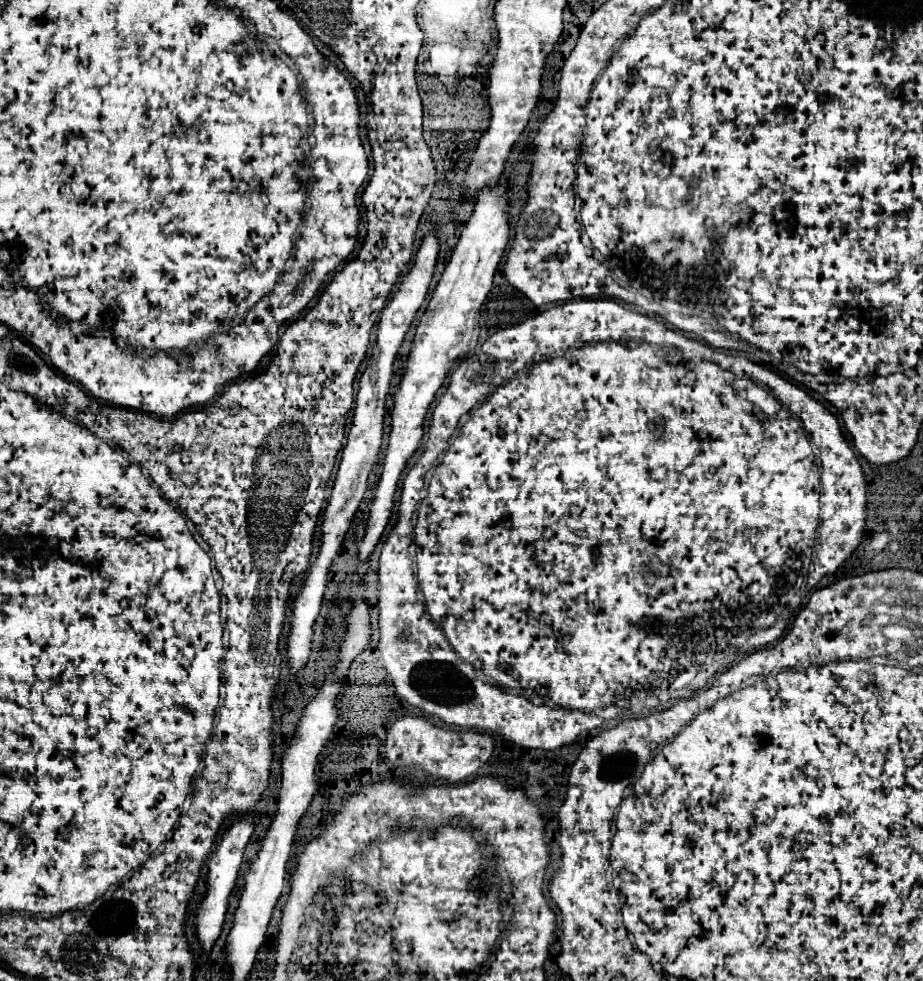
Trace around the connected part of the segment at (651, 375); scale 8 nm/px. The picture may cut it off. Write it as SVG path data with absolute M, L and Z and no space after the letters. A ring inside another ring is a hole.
M572 300L572 302L566 302L566 304L556 304L556 306L552 306L552 308L548 308L548 310L546 310L546 312L542 312L542 314L536 314L536 316L534 316L534 318L528 318L528 320L524 320L524 322L522 322L522 324L516 324L516 326L510 326L510 328L502 328L502 330L498 330L498 332L496 332L496 334L492 334L492 336L490 336L490 338L488 338L488 342L486 342L486 344L484 344L484 346L482 346L482 350L484 350L484 354L488 354L488 356L490 356L490 360L488 360L488 362L484 362L484 364L480 364L480 362L466 362L466 364L464 364L464 374L462 374L462 378L456 378L456 374L454 374L454 378L452 378L452 380L450 380L450 386L448 386L448 392L446 392L446 394L444 394L444 396L442 396L442 398L440 398L440 400L438 400L438 406L436 406L436 408L434 408L434 412L432 412L432 424L430 424L430 430L428 430L428 444L426 444L426 452L424 452L424 454L422 454L422 458L420 458L420 460L418 460L418 464L416 464L416 466L412 466L412 468L410 468L410 472L408 472L408 474L406 474L406 478L404 478L404 479L403 479L403 484L402 484L402 494L401 494L401 500L400 500L400 506L399 506L399 510L398 510L398 512L397 512L397 514L396 514L396 516L397 516L397 519L396 519L396 523L395 523L395 524L394 524L394 526L393 526L393 527L392 527L392 529L391 529L391 531L390 531L390 533L389 533L389 535L388 535L388 536L389 536L389 537L387 537L387 539L386 539L386 542L384 542L384 546L382 546L382 556L380 556L380 568L378 568L378 586L380 586L380 598L378 598L378 608L380 608L380 646L378 646L378 648L380 648L380 654L382 654L382 658L384 658L384 666L386 666L386 670L387 670L387 671L388 671L388 674L390 674L390 678L392 678L392 682L394 682L394 686L396 686L396 692L398 692L398 696L400 696L400 698L404 698L404 700L408 700L408 702L410 702L410 704L412 704L412 706L416 706L416 708L420 708L420 710L422 710L422 712L424 712L424 714L430 714L430 716L436 716L436 718L440 718L440 720L442 720L442 722L446 722L446 724L450 724L450 726L458 726L458 728L474 728L474 730L476 730L476 728L478 728L478 730L484 730L484 732L492 732L492 734L500 734L500 736L502 736L502 738L504 738L504 740L508 740L508 742L512 742L512 744L516 744L516 746L522 746L522 748L540 748L540 750L556 750L556 748L560 748L560 746L566 746L566 744L572 744L572 742L576 742L576 738L578 738L578 736L580 736L580 734L584 734L584 732L590 732L590 730L594 730L594 728L598 728L598 726L602 726L602 724L606 724L606 722L610 722L610 720L614 720L614 718L622 718L622 716L624 716L624 718L634 718L634 716L640 716L640 714L642 714L642 716L644 716L644 714L652 714L652 712L656 712L656 708L658 708L658 710L660 710L660 708L668 708L668 706L670 706L670 704L672 704L672 702L678 702L678 700L684 700L684 698L690 698L690 696L692 696L692 694L694 694L694 692L700 692L700 690L704 690L704 688L706 688L706 686L710 686L710 682L712 682L712 680L714 680L714 678L716 678L716 676L720 676L720 674L722 674L722 672L724 672L724 670L728 670L728 668L730 668L730 666L732 666L732 664L736 664L736 660L740 660L740 658L742 658L742 656L746 656L746 654L750 654L750 652L752 652L752 650L756 650L756 648L760 648L760 646L766 646L766 644L772 644L772 642L776 642L776 640L778 640L778 638L780 638L780 636L782 636L782 632L784 632L784 628L786 628L786 620L788 620L788 618L790 618L790 616L794 616L794 612L798 612L798 610L800 610L800 608L802 608L802 604L804 604L804 600L806 600L806 594L808 594L808 588L806 588L806 586L804 586L804 584L806 584L806 574L808 574L808 584L810 584L810 586L814 586L814 584L816 584L816 582L818 582L818 580L820 580L820 578L822 578L822 576L826 576L826 574L834 574L834 572L836 572L836 570L838 570L838 568L840 568L840 566L842 566L842 562L844 562L844 560L846 560L846 558L850 558L850 554L852 554L852 552L854 552L854 550L856 550L856 546L858 546L858 544L860 544L860 540L862 540L862 532L864 532L864 526L866 526L866 488L864 488L864 474L862 474L862 468L860 468L860 462L858 462L858 458L856 458L856 454L854 454L854 450L852 450L852 448L850 448L850 444L848 444L848 442L846 442L846 438L844 438L844 436L842 436L842 430L840 430L840 426L838 426L838 420L836 420L836 418L834 418L834 416L832 416L832 414L830 414L830 412L828 412L828 410L826 410L826 408L824 408L824 406L822 406L822 404L820 404L820 402L816 402L816 400L814 400L814 398L812 398L812 396L808 396L808 394L806 394L806 392L804 392L804 390L802 390L802 388L798 388L798 386L794 386L794 384L792 384L792 382L788 382L788 380L786 380L786 378L782 378L782 376L780 376L780 374L776 374L776 372L772 372L772 370L768 370L768 368L764 368L764 366L758 366L758 364L754 364L754 362L750 362L750 360L748 360L748 358L744 358L744 356L732 356L732 354L726 354L726 352L720 352L720 350L714 350L714 348L710 348L710 346L706 346L706 344L704 344L704 358L712 358L712 362L708 362L708 360L702 360L702 356L698 356L698 354L692 354L692 352L680 352L680 350L700 350L700 342L696 342L696 340L690 340L690 338L686 338L686 336L684 336L684 334L680 334L680 332L674 332L674 330L670 330L670 328L666 328L666 326L664 326L664 324L662 324L662 322L658 322L658 320L654 320L654 318L648 318L648 316L642 316L642 314L638 314L638 312L632 312L632 310L628 310L628 308L624 308L624 306L622 306L622 304L618 304L618 302L614 302L614 300ZM608 340L642 340L642 342L608 342ZM548 354L552 354L552 360L548 360L548 358L546 358L546 356L548 356ZM472 370L474 370L474 372L476 372L476 374L480 374L480 372L482 372L482 370L484 370L484 372L486 372L486 370L490 370L490 372L492 372L492 374L494 374L494 378L492 378L492 380L488 380L488 382L478 382L478 380L472 380L472 378L474 378L474 376L476 376L476 374L474 374L474 372L472 372ZM482 400L484 400L484 404L482 404L482 406L480 406L480 408L478 408L478 410L472 410L472 408L474 408L474 406L476 406L476 404L480 404L480 402L482 402ZM470 410L472 410L472 414L470 414L470 420L468 420L468 422L466 422L466 424L464 424L464 426L462 426L462 428L460 428L460 430L458 430L458 432L456 432L456 428L458 428L458 422L460 422L460 416L462 416L462 414L466 414L466 412L470 412ZM802 428L804 428L804 430L806 430L806 432L808 432L808 434L810 434L810 438L812 438L812 442L814 442L814 446L816 446L816 448L818 448L818 450L820 450L820 468L818 468L818 464L816 464L816 458L814 458L814 452L812 452L812 446L810 446L810 442L808 442L808 440L806 440L806 436L804 436L804 430L802 430ZM432 466L434 466L434 470L432 470L432 480L430 480L430 486L428 486L428 494L426 494L426 498L424 498L424 500L422 500L422 496L420 496L420 492L422 492L422 488L424 488L424 476L426 476L426 472L428 472L428 470L430 470L430 468L432 468ZM408 550L416 550L416 552L417 552L417 553L416 553L416 555L415 555L415 557L414 557L414 559L412 559L412 558L410 558L410 554L409 554L409 553L408 553ZM424 608L426 608L426 610L428 610L428 614L430 614L430 618L432 618L432 622L434 622L434 624L436 624L436 626L440 626L440 628L442 628L442 630L444 630L444 632L442 632L442 630L440 630L440 628L436 628L436 626L432 626L432 632L428 632L428 622L430 622L430 620L428 620L428 614L426 614L426 610L424 610ZM444 634L446 634L446 638L448 638L448 642L450 642L450 644L452 644L452 646L454 646L454 650L456 650L456 652L458 652L458 656L460 656L460 658L462 658L462 660L460 660L460 658L456 658L456 654L454 654L454 650L452 650L452 646L448 646L448 642L444 642ZM572 710L584 710L584 712L600 712L600 710L602 710L602 716L572 716Z

